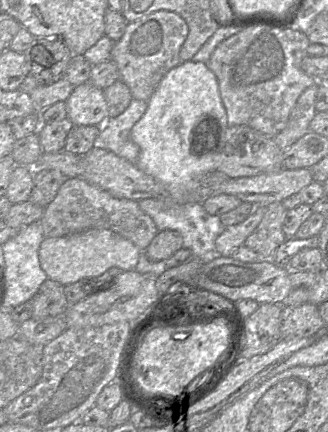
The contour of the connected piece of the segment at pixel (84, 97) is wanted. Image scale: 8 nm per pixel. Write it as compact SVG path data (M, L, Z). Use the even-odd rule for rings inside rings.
M89 82L75 87L65 103L68 125L103 126L108 118L104 91Z

